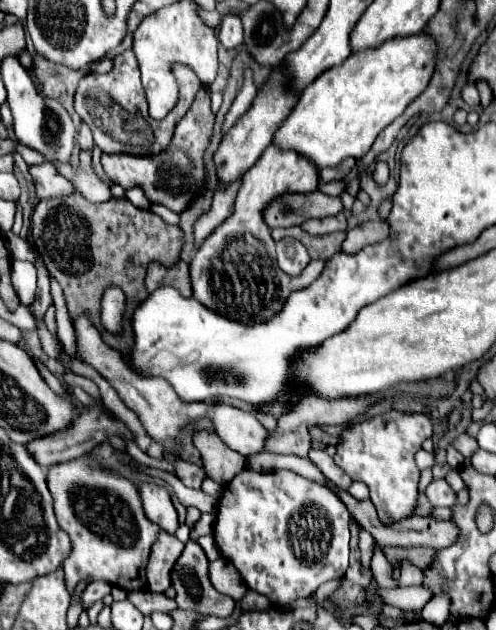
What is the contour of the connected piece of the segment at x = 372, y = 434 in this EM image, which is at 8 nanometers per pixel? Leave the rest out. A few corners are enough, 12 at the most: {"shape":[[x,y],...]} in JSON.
{"shape":[[389,411],[341,435],[335,463],[381,523],[413,517],[429,417]]}

